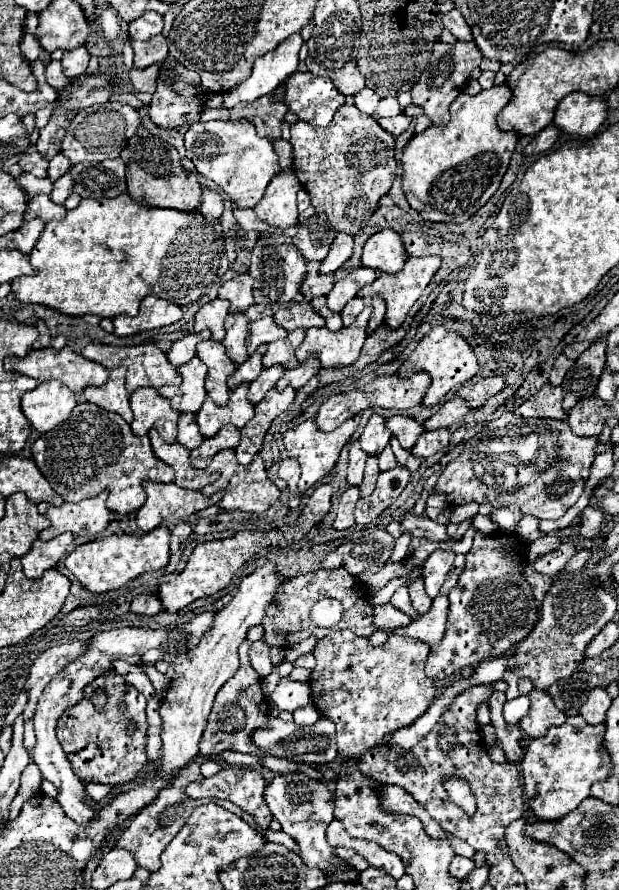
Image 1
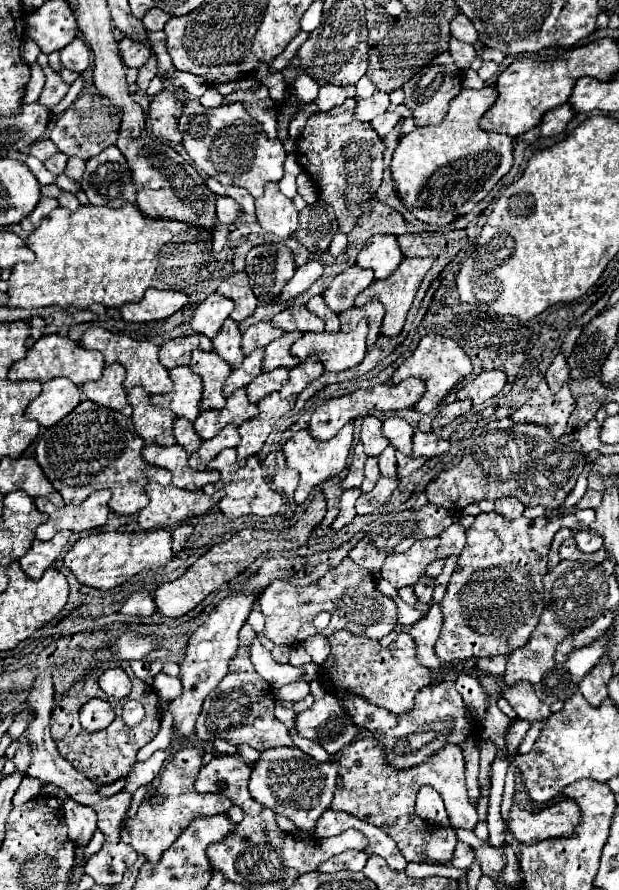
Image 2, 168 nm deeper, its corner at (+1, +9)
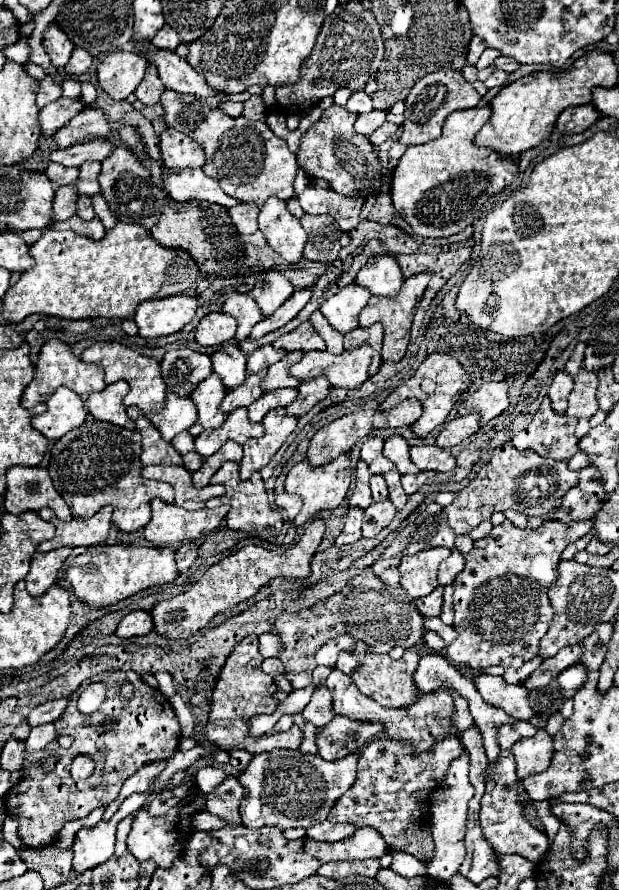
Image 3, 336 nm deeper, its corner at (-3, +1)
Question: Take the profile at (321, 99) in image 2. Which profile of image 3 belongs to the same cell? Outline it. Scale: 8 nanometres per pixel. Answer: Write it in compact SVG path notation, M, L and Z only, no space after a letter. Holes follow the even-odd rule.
M364 90L354 92L354 94L350 96L346 108L348 108L350 112L358 112L358 114L362 114L362 112L372 112L372 110L374 110L374 106L372 106L372 98L370 98Z

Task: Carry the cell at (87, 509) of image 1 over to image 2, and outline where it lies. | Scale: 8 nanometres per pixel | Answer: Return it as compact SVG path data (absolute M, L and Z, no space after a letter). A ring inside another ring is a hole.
M98 490L90 494L82 504L66 504L66 506L56 506L46 498L36 498L36 508L40 512L46 512L50 518L46 524L42 524L36 530L36 538L40 540L50 540L56 532L60 530L92 530L98 526L104 526L110 514L108 508L110 500L110 490Z

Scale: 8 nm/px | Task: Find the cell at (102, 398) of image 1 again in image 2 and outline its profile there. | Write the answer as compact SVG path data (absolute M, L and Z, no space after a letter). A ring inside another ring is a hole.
M108 364L104 368L104 374L96 382L86 382L82 386L84 394L88 400L98 402L106 408L126 412L128 410L128 400L126 400L126 390L122 386L126 378L126 370L122 364Z

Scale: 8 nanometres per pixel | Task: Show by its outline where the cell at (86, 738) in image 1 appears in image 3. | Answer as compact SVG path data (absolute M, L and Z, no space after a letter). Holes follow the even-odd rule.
M104 672L92 680L86 680L84 686L90 682L104 682L106 684L106 700L94 714L82 714L76 710L76 700L80 692L74 692L70 696L70 704L60 720L54 724L58 726L58 736L68 734L74 738L74 744L70 748L62 748L58 740L50 742L43 750L25 759L22 766L22 778L18 786L12 786L6 796L2 798L6 814L12 814L18 818L18 834L22 842L30 848L40 848L40 844L54 844L58 838L62 826L70 820L78 820L88 816L94 808L108 806L116 800L120 794L120 788L140 764L148 764L152 760L168 760L180 744L182 728L180 722L168 702L168 698L160 692L144 684L140 674L136 672ZM128 680L134 684L134 698L124 700L118 694L118 686ZM106 720L116 720L116 730L102 734L96 724L102 724ZM88 752L92 760L97 764L92 778L88 780L74 780L70 775L70 762L76 754ZM50 753L60 754L60 762L57 762L51 772L46 772L38 762Z

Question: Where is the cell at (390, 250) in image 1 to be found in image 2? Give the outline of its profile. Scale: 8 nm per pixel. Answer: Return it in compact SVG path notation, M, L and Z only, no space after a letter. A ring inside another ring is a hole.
M372 236L372 240L368 240L368 244L360 250L356 264L360 268L372 268L376 278L388 278L388 274L398 268L402 258L404 256L394 236Z

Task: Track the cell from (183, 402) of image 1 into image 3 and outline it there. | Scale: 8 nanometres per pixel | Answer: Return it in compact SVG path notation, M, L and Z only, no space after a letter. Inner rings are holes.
M168 392L164 408L160 412L146 414L146 418L158 428L164 440L172 440L178 432L188 430L196 422L198 412L192 398L180 398Z

